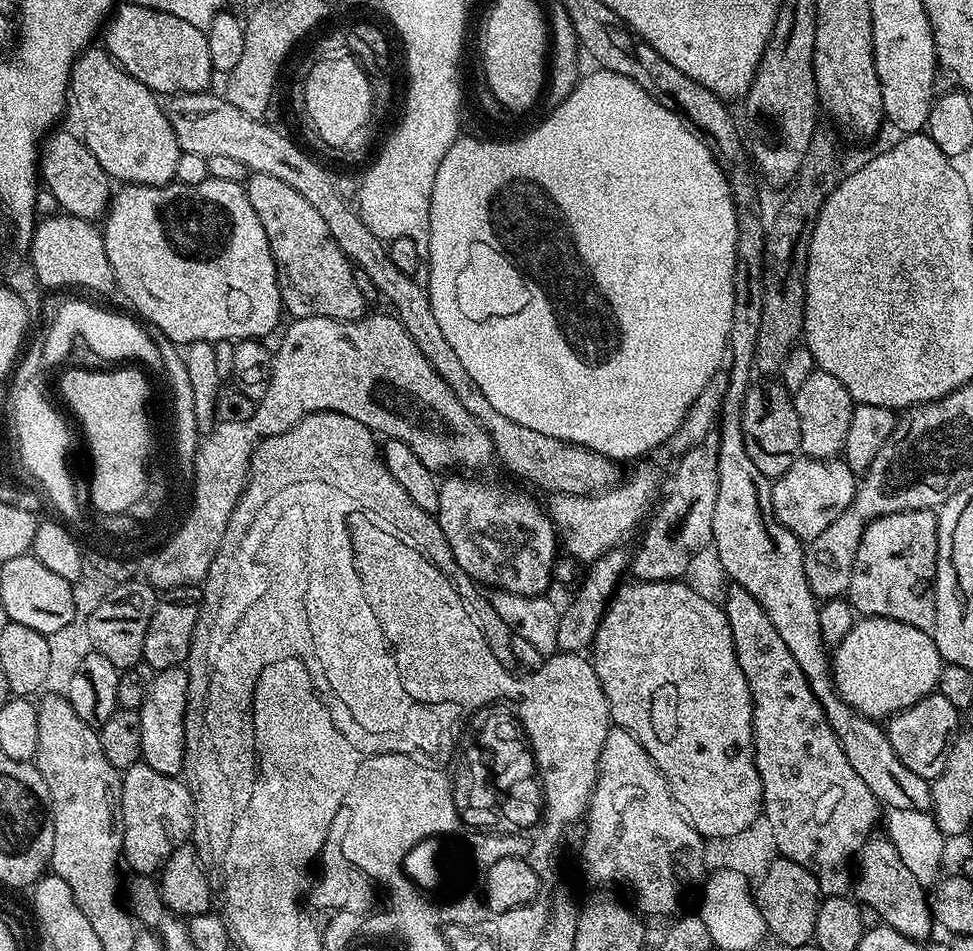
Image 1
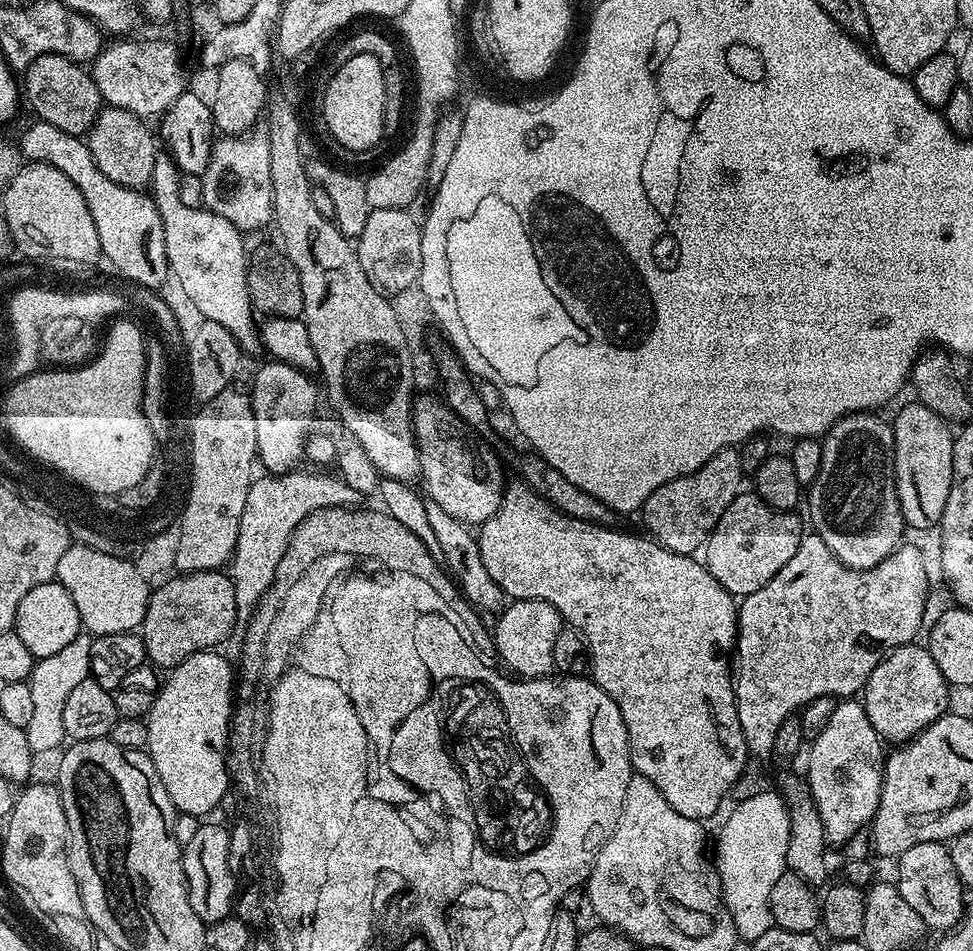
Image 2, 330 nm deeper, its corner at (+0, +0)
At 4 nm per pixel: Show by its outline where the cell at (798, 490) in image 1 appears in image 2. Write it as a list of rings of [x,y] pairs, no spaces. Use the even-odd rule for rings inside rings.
[[[744,490],[740,495],[726,506],[726,514],[718,518],[718,526],[714,526],[712,533],[708,535],[708,542],[702,549],[702,563],[710,574],[721,584],[733,598],[743,598],[754,594],[754,590],[762,590],[790,558],[794,558],[802,538],[806,535],[806,528],[800,525],[800,520],[796,517],[795,511],[779,512],[770,507],[762,498],[756,495],[755,491]]]

